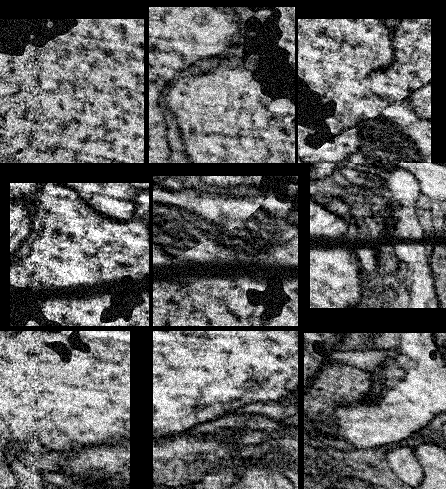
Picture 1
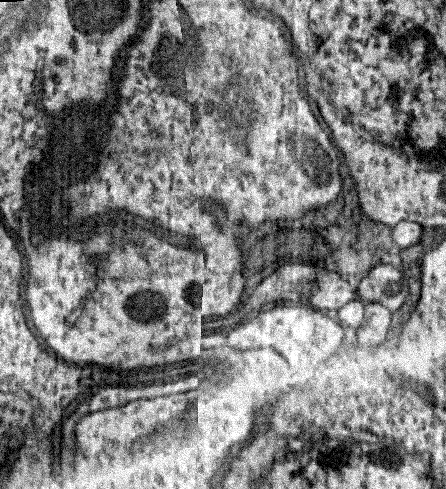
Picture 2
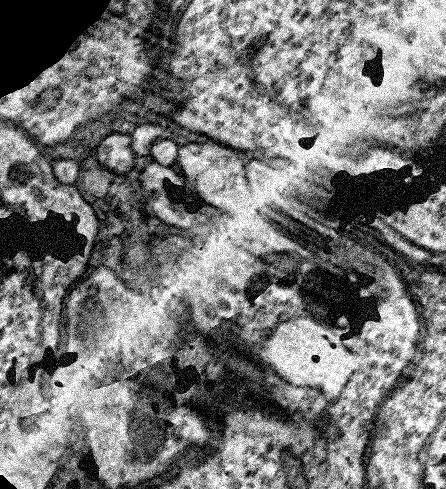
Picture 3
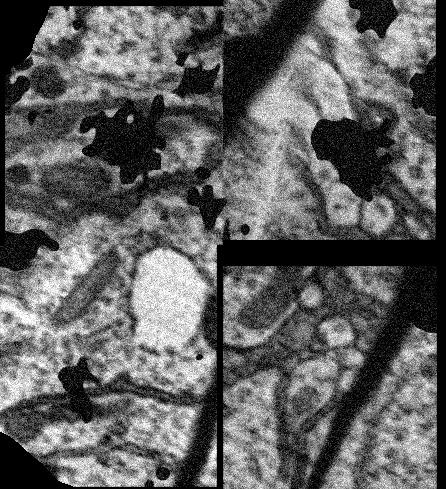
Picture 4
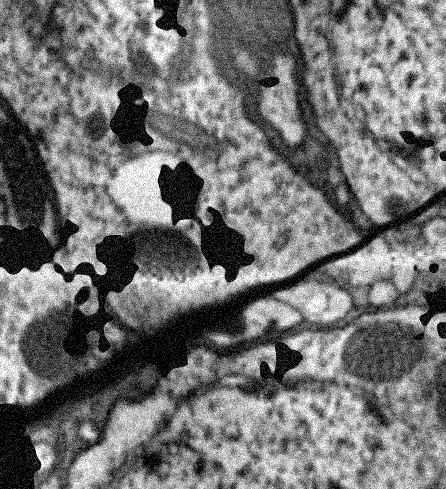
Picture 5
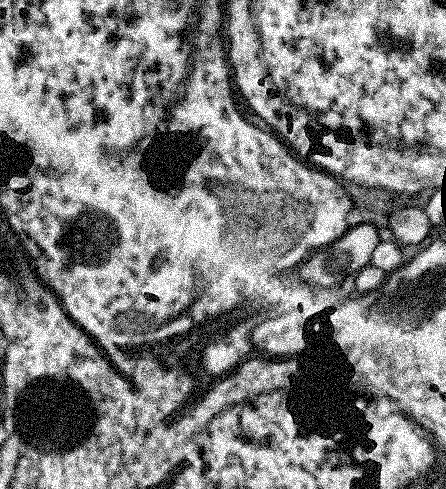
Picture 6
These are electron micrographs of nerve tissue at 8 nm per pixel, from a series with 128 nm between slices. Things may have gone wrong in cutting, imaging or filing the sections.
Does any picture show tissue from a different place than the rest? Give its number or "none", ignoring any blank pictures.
1

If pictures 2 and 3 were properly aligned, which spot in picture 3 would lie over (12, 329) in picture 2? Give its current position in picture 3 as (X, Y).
(440, 378)

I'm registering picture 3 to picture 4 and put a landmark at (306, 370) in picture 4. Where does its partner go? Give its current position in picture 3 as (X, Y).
(135, 183)

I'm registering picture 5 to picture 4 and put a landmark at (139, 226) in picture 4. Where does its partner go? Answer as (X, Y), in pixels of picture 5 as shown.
(209, 130)

